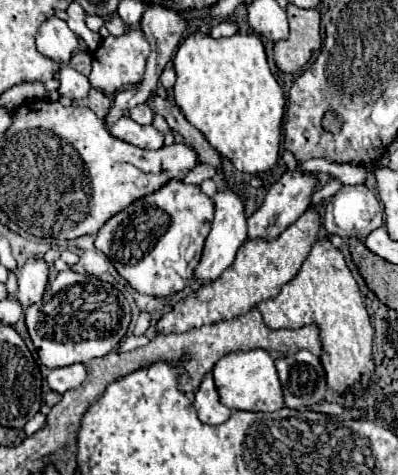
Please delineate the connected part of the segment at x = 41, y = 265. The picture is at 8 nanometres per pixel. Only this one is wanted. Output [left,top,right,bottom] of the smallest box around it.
[17,260,47,308]

